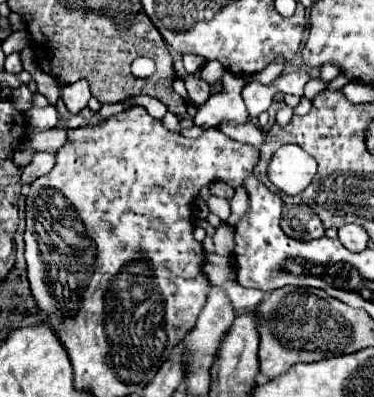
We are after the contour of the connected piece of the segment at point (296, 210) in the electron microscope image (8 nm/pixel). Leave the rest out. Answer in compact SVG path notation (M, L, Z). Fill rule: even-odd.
M283 207L283 219L281 219L281 229L293 237L293 239L301 239L301 241L309 241L309 239L319 239L325 235L325 227L321 223L321 219L317 219L317 213L313 213L309 207Z

